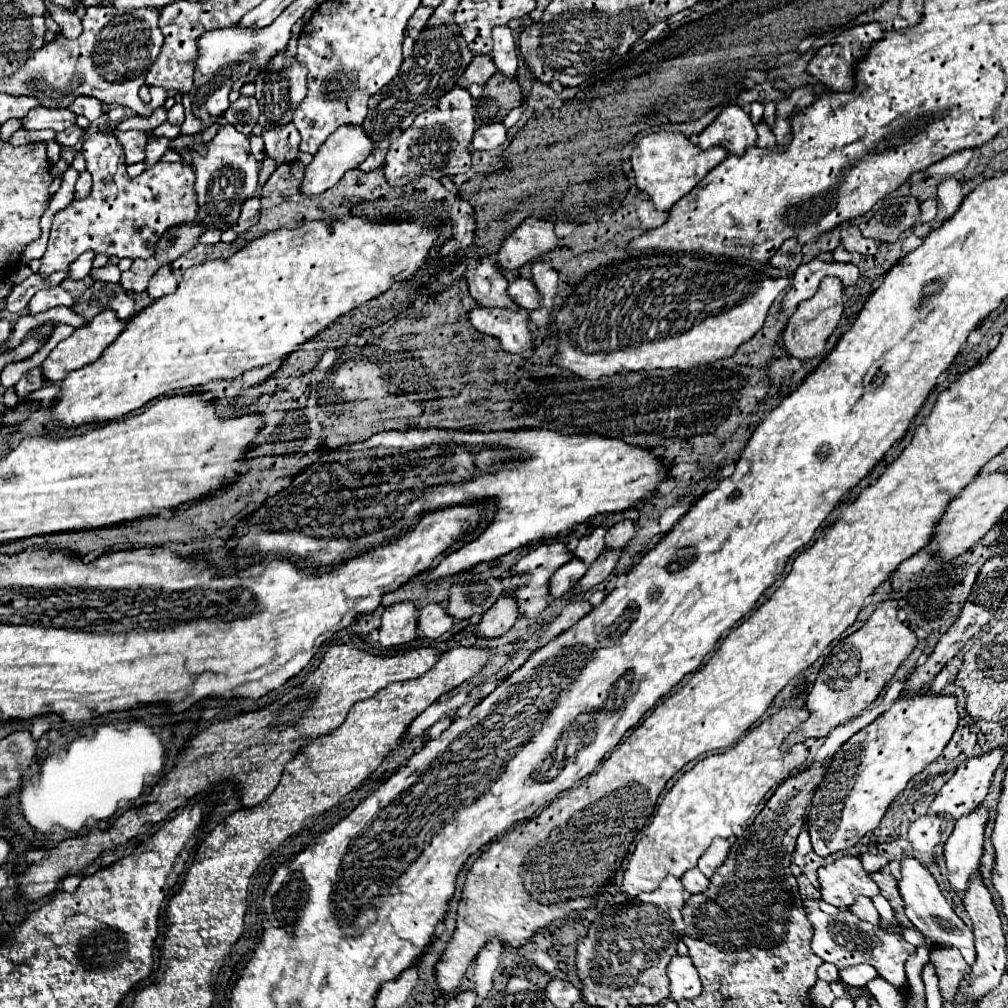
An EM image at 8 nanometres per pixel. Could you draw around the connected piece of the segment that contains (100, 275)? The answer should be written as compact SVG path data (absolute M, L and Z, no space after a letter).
M101 267L101 269L91 269L91 273L89 273L93 279L97 279L97 281L113 281L113 283L117 283L119 281L119 277L121 277L121 269L119 267Z

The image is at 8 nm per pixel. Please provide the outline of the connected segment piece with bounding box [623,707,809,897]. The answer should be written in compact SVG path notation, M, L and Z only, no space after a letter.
M783 707L761 725L753 727L745 737L731 745L729 751L709 755L693 769L685 771L663 797L649 827L641 831L641 839L625 869L625 895L637 897L641 891L655 891L665 875L671 873L681 877L687 869L697 867L697 859L709 849L715 837L733 837L753 815L765 793L781 785L807 761L809 749L803 743L793 745L789 751L779 749L783 739L805 719L809 719L807 707Z

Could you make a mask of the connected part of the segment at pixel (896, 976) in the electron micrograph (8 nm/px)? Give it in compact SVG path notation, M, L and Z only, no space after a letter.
M815 909L815 911L807 913L807 919L811 921L811 927L813 927L811 949L813 949L813 953L817 957L821 957L823 961L833 963L837 969L847 969L847 967L857 965L857 963L869 963L869 965L873 965L879 971L879 975L887 983L891 983L893 987L903 991L903 985L907 985L903 965L905 965L907 957L911 957L917 951L917 947L909 945L901 935L883 931L879 925L871 925L871 923L865 923L865 921L859 921L849 911L843 913L843 915L831 917L831 915Z

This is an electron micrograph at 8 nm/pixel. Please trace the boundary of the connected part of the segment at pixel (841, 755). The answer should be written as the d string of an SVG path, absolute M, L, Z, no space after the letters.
M923 689L917 695L901 693L889 711L841 745L815 789L809 807L807 825L813 851L827 857L853 847L865 833L873 831L895 795L907 787L909 779L941 755L957 729L957 721L957 697L935 695L931 689Z

